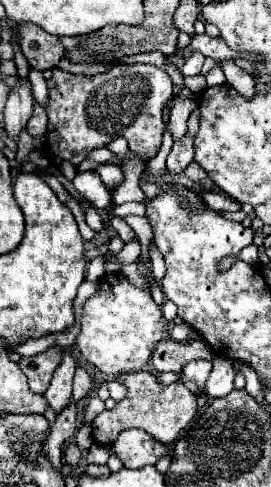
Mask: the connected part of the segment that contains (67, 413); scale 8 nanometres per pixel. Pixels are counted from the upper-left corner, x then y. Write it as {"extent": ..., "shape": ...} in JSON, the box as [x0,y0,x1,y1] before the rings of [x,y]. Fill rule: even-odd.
{"extent":[45,400,77,470],"shape":[[[71,400],[57,416],[57,422],[51,426],[49,438],[45,442],[47,446],[47,456],[51,460],[51,464],[61,470],[61,454],[63,454],[63,446],[69,438],[73,438],[77,434],[77,408],[75,408],[75,400]]]}

